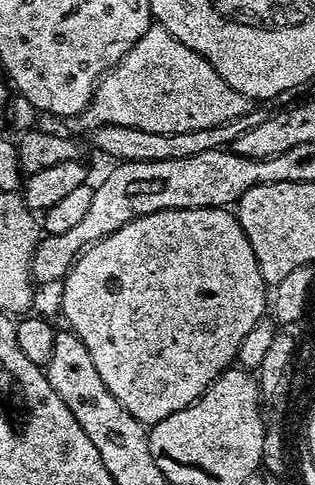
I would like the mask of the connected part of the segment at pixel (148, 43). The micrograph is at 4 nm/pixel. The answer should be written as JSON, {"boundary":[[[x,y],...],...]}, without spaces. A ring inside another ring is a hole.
{"boundary":[[[164,25],[149,27],[148,32],[105,73],[100,80],[98,95],[112,103],[125,103],[144,119],[169,119],[177,132],[206,130],[229,120],[239,120],[244,115],[243,103],[246,102],[245,96],[232,90],[232,86],[216,72],[211,59],[205,59],[200,52],[187,47]]]}

